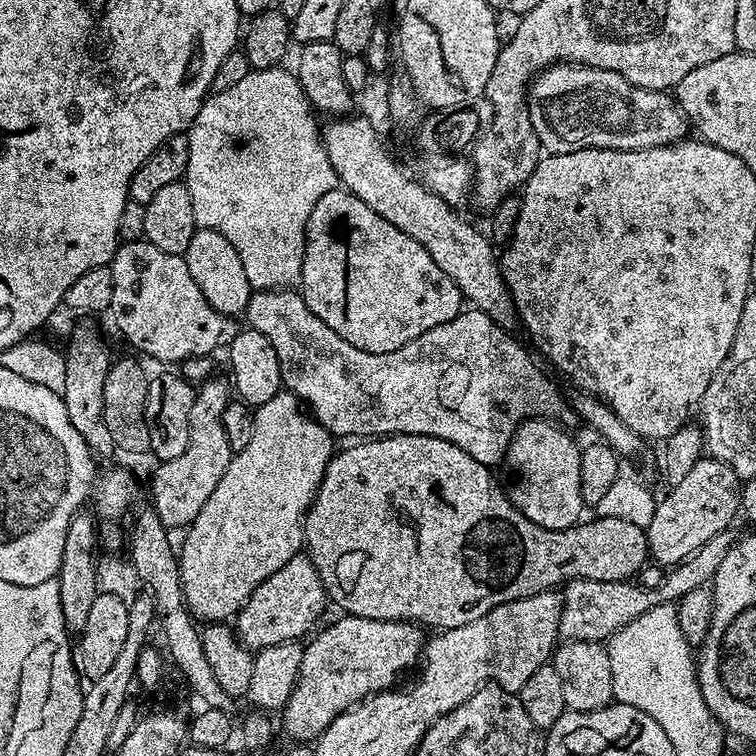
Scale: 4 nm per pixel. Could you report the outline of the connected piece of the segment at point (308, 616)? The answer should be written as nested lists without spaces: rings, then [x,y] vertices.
[[[301,554],[290,558],[282,570],[270,574],[270,578],[266,578],[266,582],[250,594],[234,617],[234,631],[240,643],[249,650],[296,642],[301,639],[299,636],[307,637],[321,623],[320,615],[324,612],[324,604],[328,603],[328,594],[324,591],[314,562],[307,554]]]

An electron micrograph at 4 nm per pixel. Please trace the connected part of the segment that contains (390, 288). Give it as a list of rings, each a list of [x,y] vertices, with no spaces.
[[[336,187],[322,198],[310,210],[308,225],[304,231],[304,257],[298,281],[298,291],[304,297],[306,306],[338,338],[346,338],[350,346],[358,346],[370,354],[386,354],[390,350],[398,350],[406,346],[418,334],[426,334],[426,330],[434,330],[434,326],[442,326],[442,322],[450,322],[462,310],[462,297],[458,286],[438,270],[434,258],[410,238],[410,234],[402,234],[398,226],[390,226],[386,218],[374,214],[362,198],[352,192]]]

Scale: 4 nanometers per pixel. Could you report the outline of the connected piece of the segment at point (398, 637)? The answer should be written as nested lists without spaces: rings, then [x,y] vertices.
[[[347,614],[339,618],[341,620],[333,624],[325,623],[307,641],[309,644],[303,645],[296,685],[282,709],[284,732],[289,741],[315,741],[340,712],[377,692],[389,691],[393,687],[392,679],[421,659],[426,643],[426,632],[421,625],[406,620],[358,618]]]

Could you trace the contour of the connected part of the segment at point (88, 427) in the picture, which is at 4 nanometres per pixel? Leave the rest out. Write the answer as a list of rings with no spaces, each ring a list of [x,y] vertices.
[[[76,328],[72,332],[72,341],[64,352],[64,361],[66,362],[66,390],[64,391],[64,405],[66,414],[70,414],[70,423],[74,425],[74,430],[82,434],[86,446],[97,457],[108,456],[114,452],[114,445],[110,438],[110,430],[106,430],[106,418],[104,417],[104,407],[102,406],[102,390],[106,390],[106,374],[110,367],[108,360],[108,348],[104,345],[104,340],[92,328]]]

